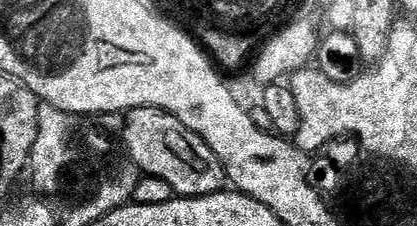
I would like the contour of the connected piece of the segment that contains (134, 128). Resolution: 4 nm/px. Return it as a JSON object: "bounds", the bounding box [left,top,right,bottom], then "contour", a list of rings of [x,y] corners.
{"bounds":[122,108,227,198],"contour":[[[131,108],[125,113],[124,120],[126,125],[122,128],[122,140],[130,155],[129,163],[139,173],[164,178],[164,182],[168,182],[174,193],[182,198],[221,193],[225,189],[223,187],[227,187],[226,171],[220,158],[216,158],[205,142],[172,113],[159,108]]]}

